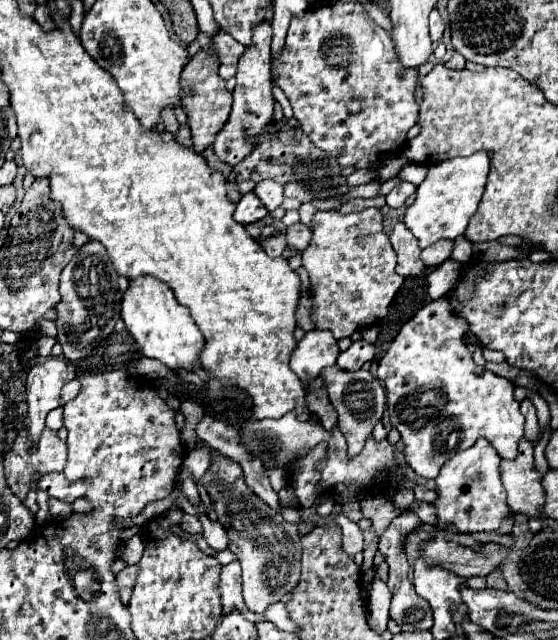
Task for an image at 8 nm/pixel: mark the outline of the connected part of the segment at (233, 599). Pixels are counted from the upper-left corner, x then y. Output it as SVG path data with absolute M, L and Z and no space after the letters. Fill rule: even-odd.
M231 562L229 566L221 568L219 592L223 598L223 614L231 614L231 610L239 610L248 621L254 624L267 621L263 614L251 613L245 606L243 596L241 596L241 566L239 562Z

